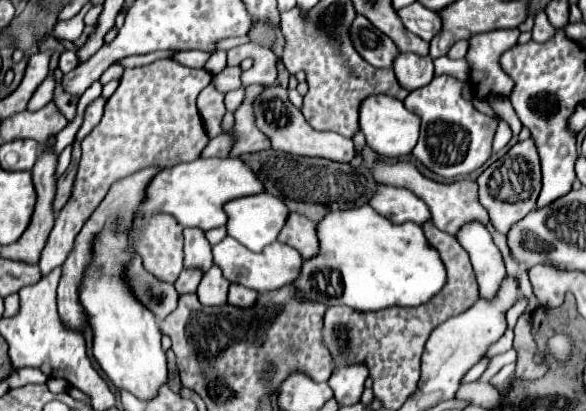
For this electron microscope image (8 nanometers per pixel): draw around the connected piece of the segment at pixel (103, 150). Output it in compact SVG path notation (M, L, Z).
M172 59L124 71L118 89L104 105L102 121L88 137L82 139L82 159L72 197L56 215L54 229L38 263L42 275L64 265L64 259L74 247L76 235L114 181L148 165L174 167L176 163L198 159L200 151L208 143L208 135L204 133L202 119L196 109L196 97L210 79L208 71L190 69Z

